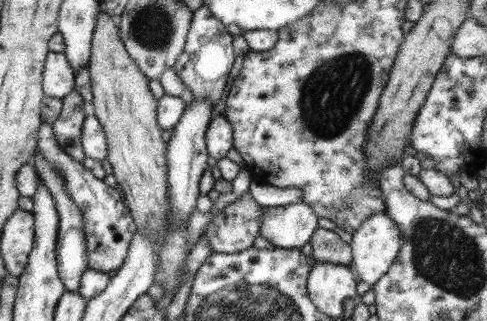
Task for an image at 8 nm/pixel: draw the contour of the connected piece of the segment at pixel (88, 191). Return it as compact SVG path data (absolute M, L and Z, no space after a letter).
M42 122L39 125L36 152L50 162L62 176L67 194L79 207L84 226L86 251L88 256L87 267L97 272L117 271L127 256L128 245L137 231L124 203L122 193L117 187L109 187L102 180L95 178L90 170L85 170L79 161L73 160L56 143L51 132L51 125Z

